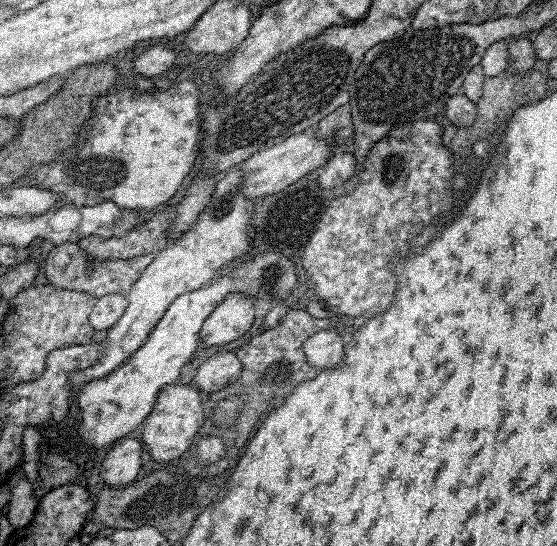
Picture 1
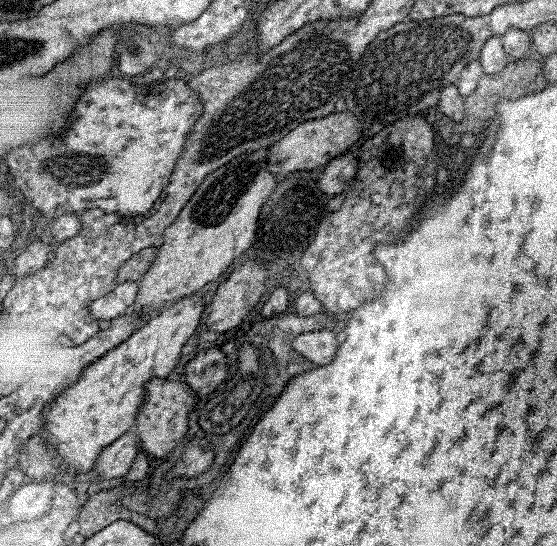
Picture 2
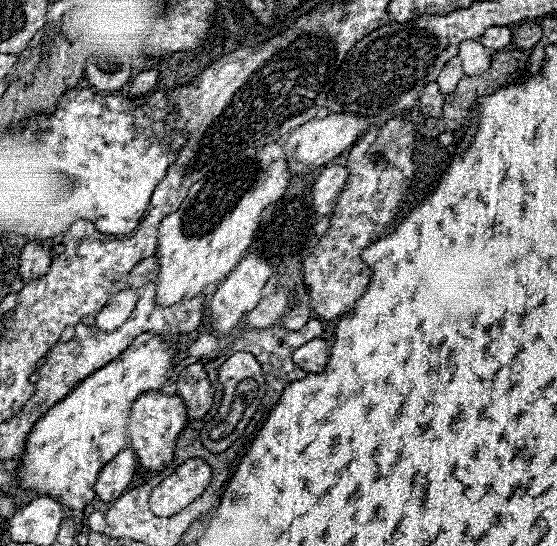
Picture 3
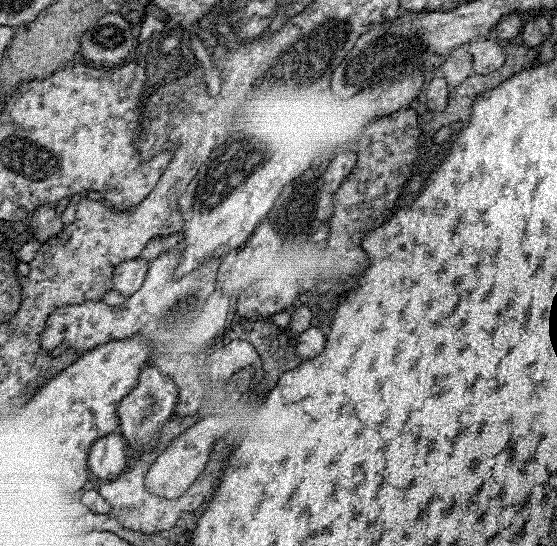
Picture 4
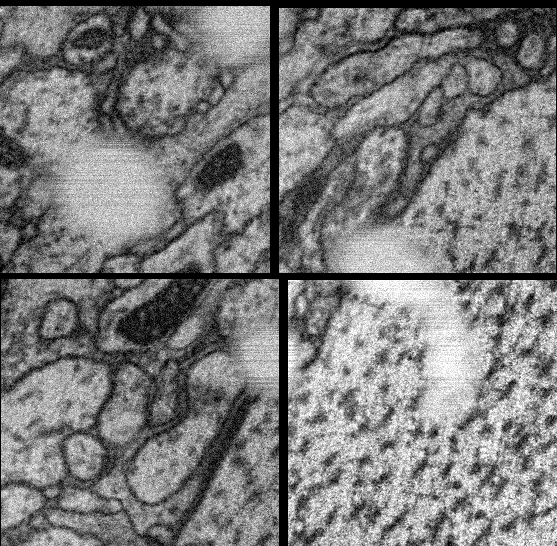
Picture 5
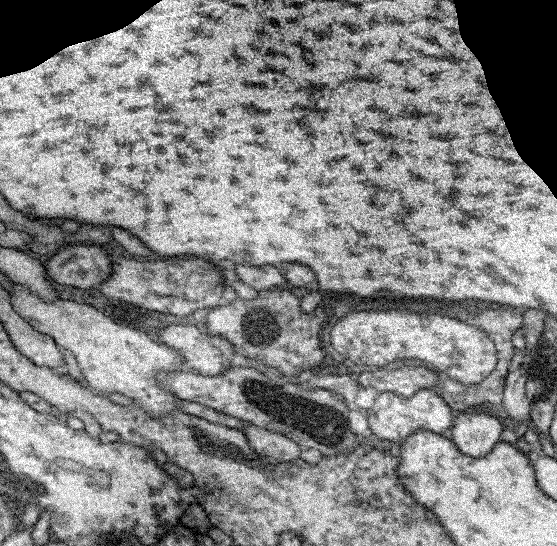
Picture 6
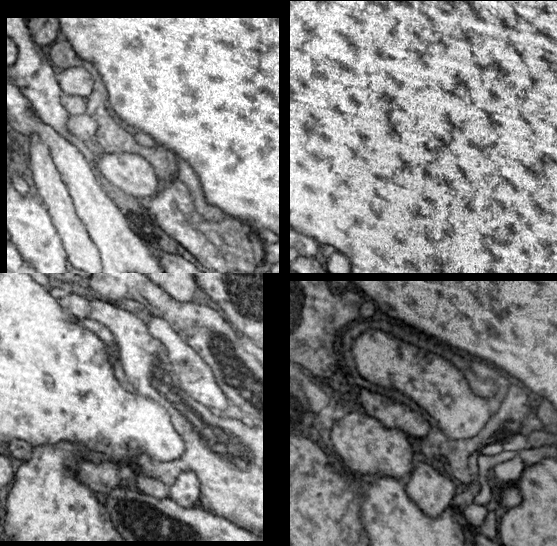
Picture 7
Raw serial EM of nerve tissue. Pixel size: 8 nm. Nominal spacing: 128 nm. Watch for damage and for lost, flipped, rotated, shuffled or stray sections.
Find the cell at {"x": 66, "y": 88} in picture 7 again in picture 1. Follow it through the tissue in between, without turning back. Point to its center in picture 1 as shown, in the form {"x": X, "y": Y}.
{"x": 496, "y": 61}

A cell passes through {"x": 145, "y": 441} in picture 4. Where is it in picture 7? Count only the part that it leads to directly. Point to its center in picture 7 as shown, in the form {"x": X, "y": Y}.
{"x": 365, "y": 446}

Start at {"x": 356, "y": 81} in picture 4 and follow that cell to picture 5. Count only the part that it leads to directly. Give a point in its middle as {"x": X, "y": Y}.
{"x": 357, "y": 75}

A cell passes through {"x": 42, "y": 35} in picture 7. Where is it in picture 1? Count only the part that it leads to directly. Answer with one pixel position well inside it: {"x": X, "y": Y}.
{"x": 550, "y": 45}

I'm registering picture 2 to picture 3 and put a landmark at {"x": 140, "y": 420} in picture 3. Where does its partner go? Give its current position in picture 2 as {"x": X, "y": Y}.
{"x": 139, "y": 402}

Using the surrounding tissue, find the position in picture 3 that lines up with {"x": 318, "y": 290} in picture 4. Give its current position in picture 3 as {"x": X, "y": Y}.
{"x": 314, "y": 300}

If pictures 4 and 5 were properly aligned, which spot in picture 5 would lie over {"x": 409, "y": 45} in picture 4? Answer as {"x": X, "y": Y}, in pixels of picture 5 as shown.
{"x": 409, "y": 64}

